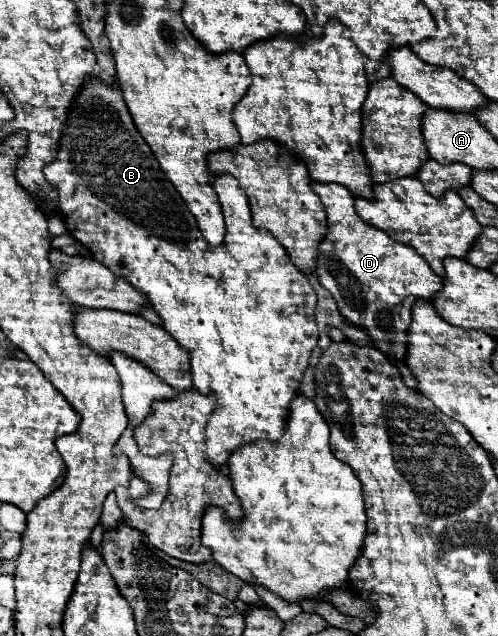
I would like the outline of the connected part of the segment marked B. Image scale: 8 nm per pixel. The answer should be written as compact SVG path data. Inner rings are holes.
M89 79L85 83L85 87L81 89L81 93L77 95L73 109L67 117L67 125L65 125L65 133L61 137L61 149L57 153L57 159L53 163L49 163L49 167L45 165L45 177L49 179L49 183L57 185L59 189L59 215L69 231L69 235L75 237L75 241L79 241L83 247L87 247L93 257L97 261L101 261L105 267L109 267L113 273L129 279L129 283L133 287L139 287L141 291L145 291L149 305L159 313L163 327L169 331L169 335L191 353L191 375L193 375L193 385L199 393L205 395L215 395L217 405L215 405L215 413L207 423L207 439L205 439L205 457L209 459L209 463L213 463L213 467L217 465L219 469L229 461L229 455L243 443L251 443L257 439L267 439L267 441L277 441L283 435L285 429L285 419L289 417L289 407L291 401L299 395L299 387L303 381L303 373L309 365L309 357L311 351L317 347L319 341L319 331L315 325L315 305L317 305L317 295L315 289L311 287L309 279L305 279L305 275L289 261L289 255L285 253L283 245L269 233L269 231L261 231L255 229L251 223L251 209L249 203L245 199L245 193L241 191L241 187L237 187L237 179L229 177L229 175L217 175L213 181L213 189L219 195L219 203L223 209L223 217L227 223L227 237L223 239L221 245L211 247L207 245L207 241L203 239L195 217L189 213L187 205L183 203L181 195L177 193L177 189L165 179L165 173L161 171L155 155L151 153L149 145L143 141L143 137L139 135L127 105L123 101L121 91L115 85L105 85L101 79Z

